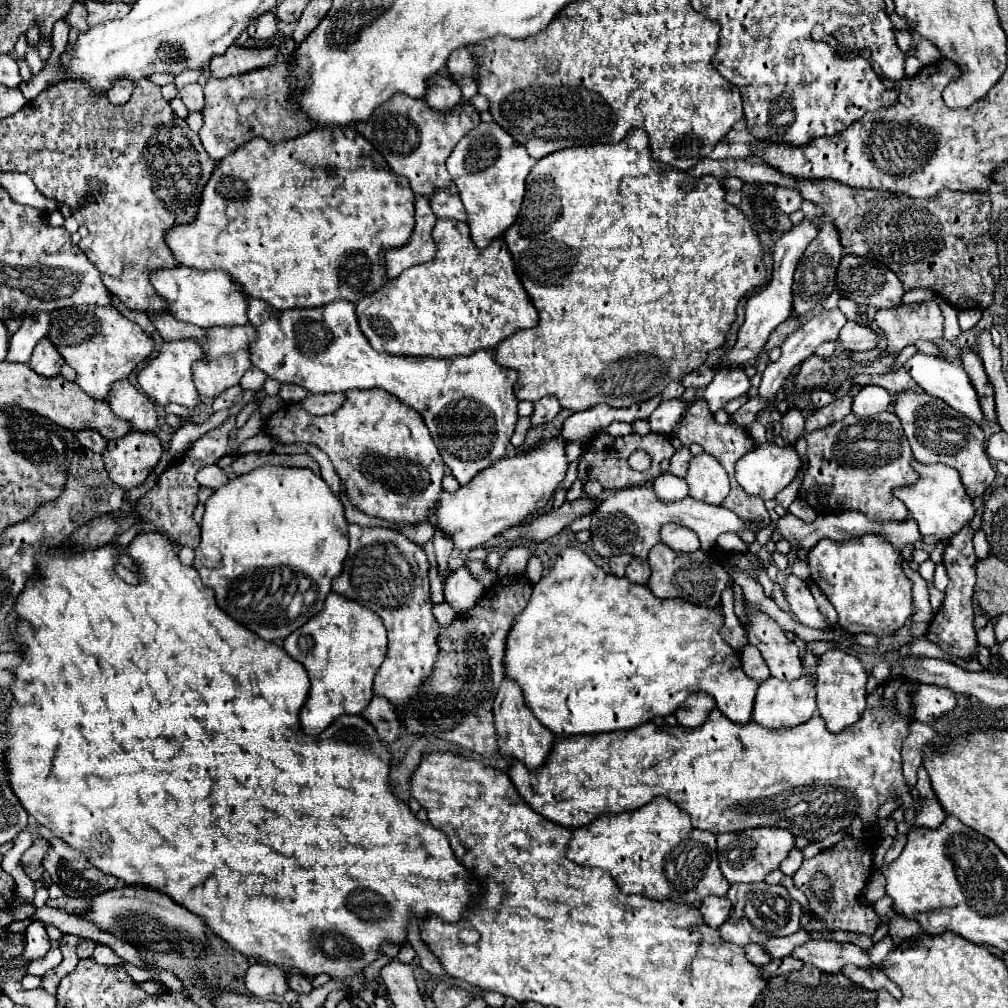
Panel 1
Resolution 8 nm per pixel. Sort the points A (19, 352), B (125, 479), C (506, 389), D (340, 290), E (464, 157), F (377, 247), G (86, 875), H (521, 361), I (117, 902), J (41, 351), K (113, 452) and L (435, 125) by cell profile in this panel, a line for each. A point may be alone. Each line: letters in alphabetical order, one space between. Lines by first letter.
A
B K
C
D F
E
G
H
I
J
L

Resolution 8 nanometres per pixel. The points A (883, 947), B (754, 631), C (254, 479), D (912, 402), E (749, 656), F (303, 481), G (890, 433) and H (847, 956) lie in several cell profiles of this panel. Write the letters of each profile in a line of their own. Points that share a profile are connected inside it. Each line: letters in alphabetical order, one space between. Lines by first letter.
A
B
C F
D
E
G
H

